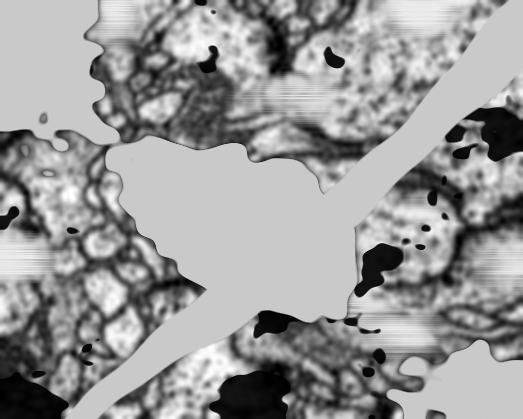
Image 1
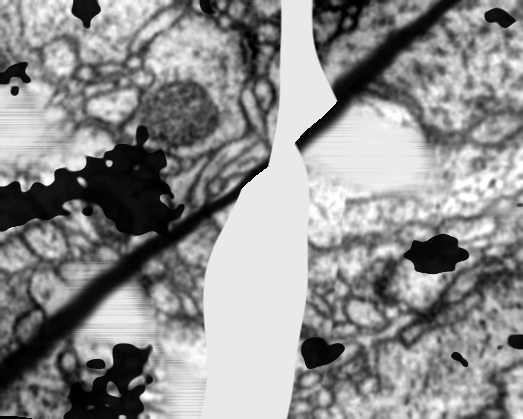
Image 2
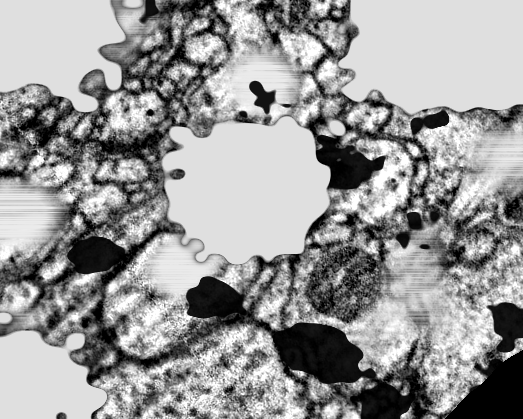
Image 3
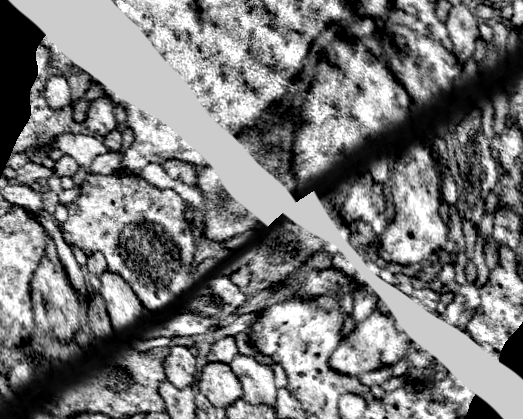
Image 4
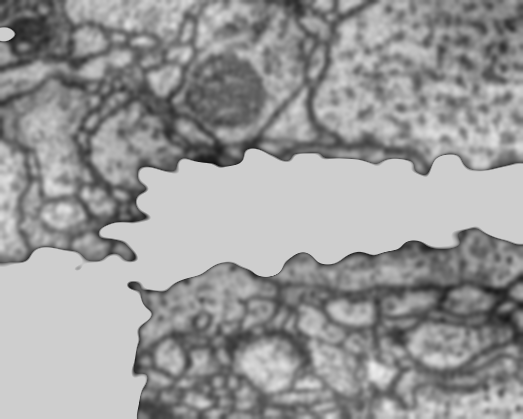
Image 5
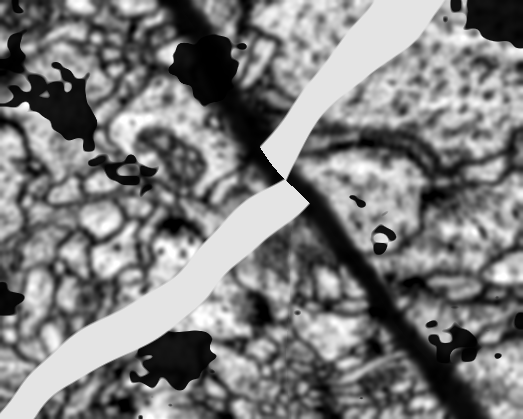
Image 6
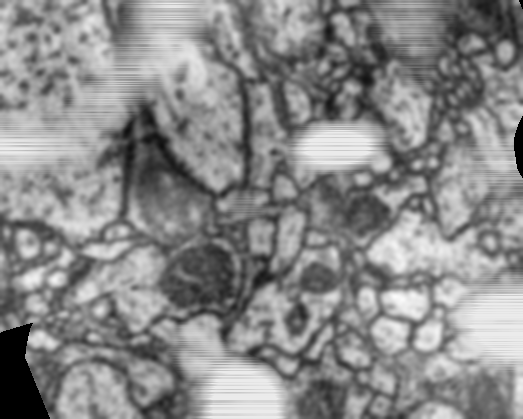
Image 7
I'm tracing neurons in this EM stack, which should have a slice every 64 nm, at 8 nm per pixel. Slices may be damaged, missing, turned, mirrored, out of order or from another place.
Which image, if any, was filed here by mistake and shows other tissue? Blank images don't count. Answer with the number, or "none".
none

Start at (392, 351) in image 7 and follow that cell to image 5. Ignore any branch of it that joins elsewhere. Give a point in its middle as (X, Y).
(93, 254)

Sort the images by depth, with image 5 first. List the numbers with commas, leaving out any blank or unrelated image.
5, 3, 2, 1, 6, 4, 7

